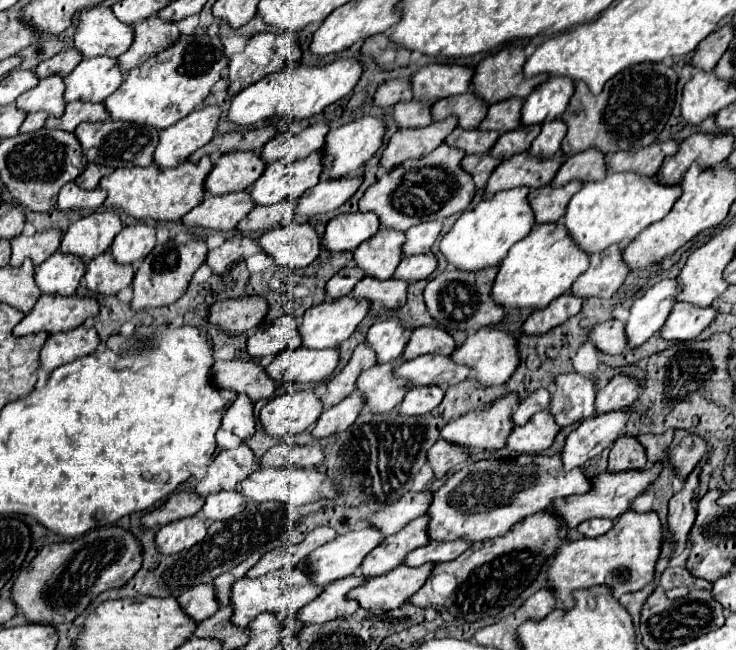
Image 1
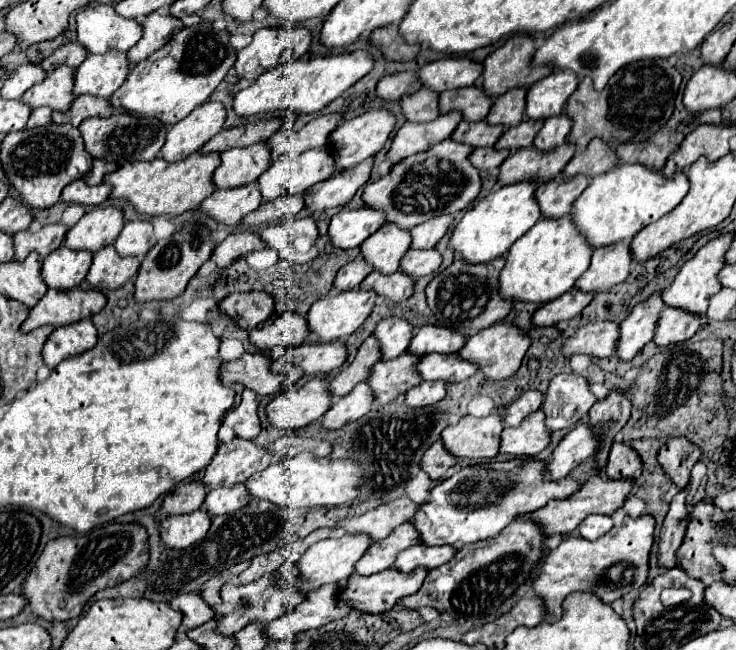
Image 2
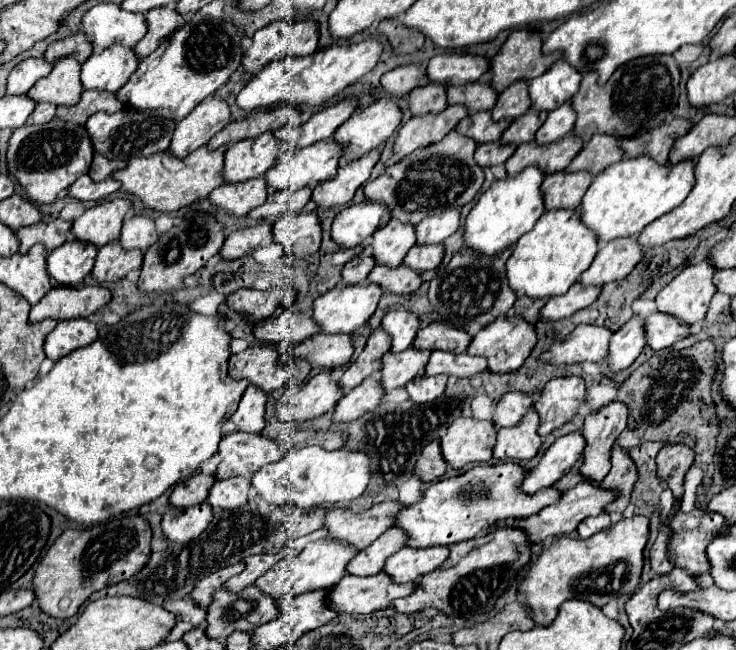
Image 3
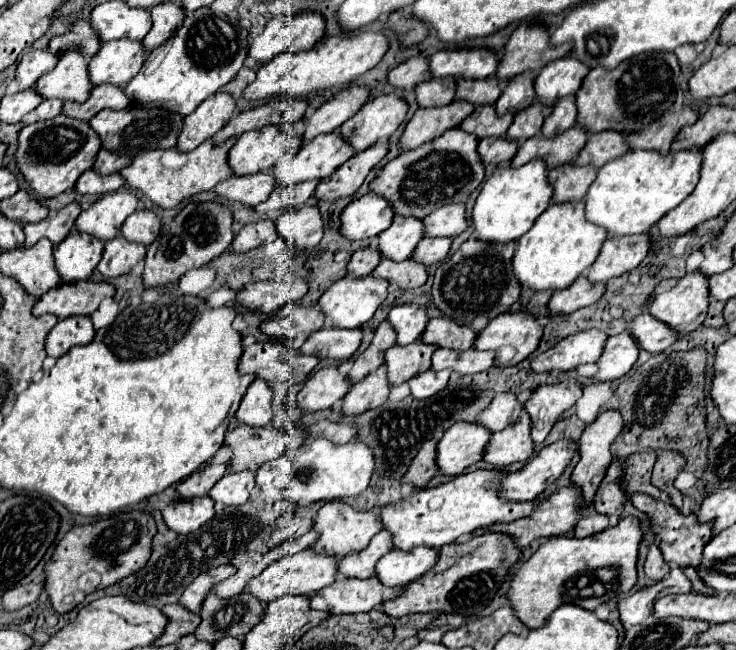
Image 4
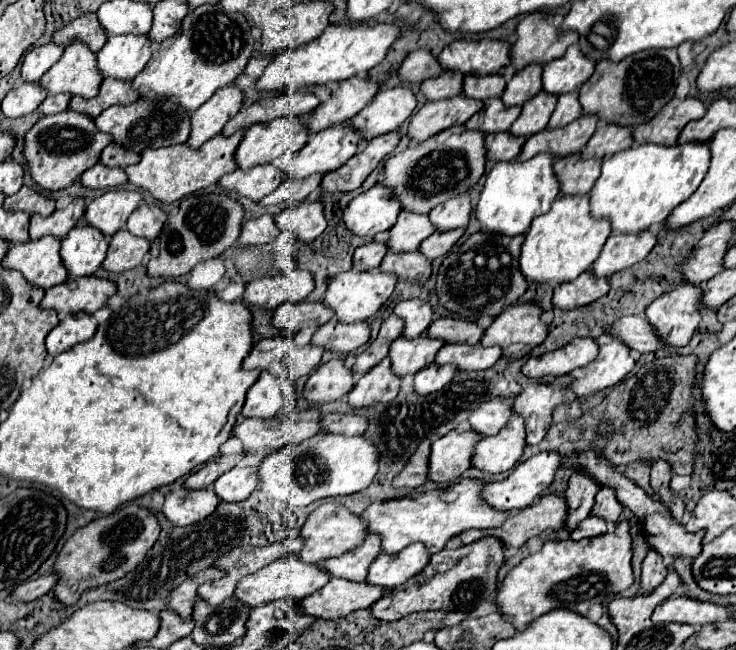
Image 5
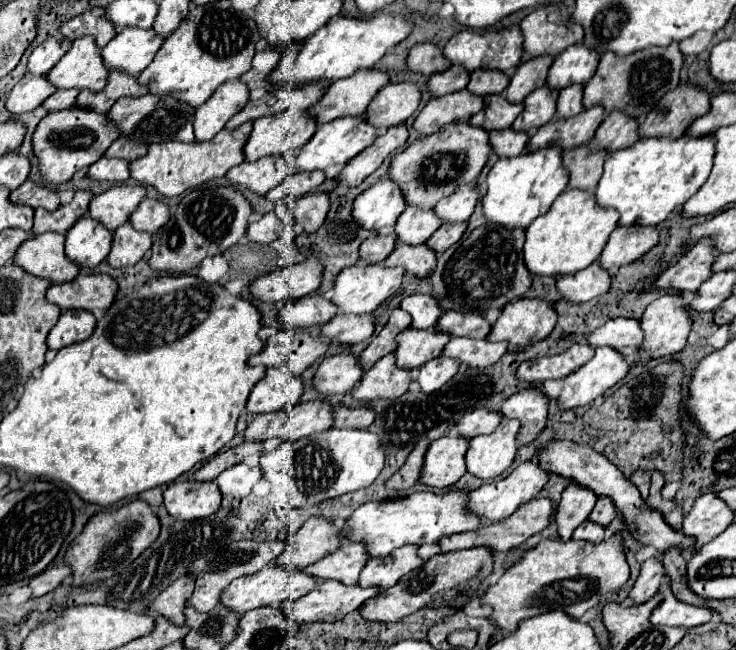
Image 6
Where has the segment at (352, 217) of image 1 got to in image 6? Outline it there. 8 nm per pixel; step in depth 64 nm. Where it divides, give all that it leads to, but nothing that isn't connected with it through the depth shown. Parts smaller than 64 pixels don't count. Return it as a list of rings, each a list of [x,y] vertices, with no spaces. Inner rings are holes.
[[[384,178],[364,190],[354,204],[354,216],[356,222],[362,224],[366,230],[382,230],[392,228],[398,220],[398,216],[406,208],[406,198],[402,196],[400,186]]]

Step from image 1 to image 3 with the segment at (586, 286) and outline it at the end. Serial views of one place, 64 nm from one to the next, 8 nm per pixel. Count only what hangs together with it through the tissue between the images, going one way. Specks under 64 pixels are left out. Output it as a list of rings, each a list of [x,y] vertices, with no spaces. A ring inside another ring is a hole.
[[[630,236],[628,240],[604,242],[600,244],[592,266],[580,276],[580,282],[586,286],[604,286],[608,282],[622,280],[632,272],[642,256],[644,250],[636,236]]]

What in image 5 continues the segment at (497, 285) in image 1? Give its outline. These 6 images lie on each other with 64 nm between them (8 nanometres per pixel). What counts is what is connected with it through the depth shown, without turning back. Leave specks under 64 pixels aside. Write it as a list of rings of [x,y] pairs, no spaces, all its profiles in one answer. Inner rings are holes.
[[[564,194],[554,200],[552,208],[546,214],[532,220],[532,226],[526,232],[526,240],[522,244],[520,268],[528,282],[552,282],[552,286],[556,286],[574,280],[592,268],[610,232],[612,226],[606,218],[592,216],[588,194]]]

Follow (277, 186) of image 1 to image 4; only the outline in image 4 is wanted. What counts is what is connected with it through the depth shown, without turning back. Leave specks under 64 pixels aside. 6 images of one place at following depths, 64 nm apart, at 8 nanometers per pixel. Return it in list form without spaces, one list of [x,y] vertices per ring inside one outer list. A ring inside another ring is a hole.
[[[340,132],[320,134],[314,140],[306,142],[296,154],[284,156],[274,168],[278,184],[296,184],[304,180],[320,180],[336,172],[350,156],[354,154],[348,140]]]

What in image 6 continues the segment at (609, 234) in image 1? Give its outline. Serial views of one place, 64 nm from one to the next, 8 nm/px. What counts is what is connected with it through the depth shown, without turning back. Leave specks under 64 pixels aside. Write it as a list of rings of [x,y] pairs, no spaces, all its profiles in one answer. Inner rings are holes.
[[[654,136],[646,140],[638,140],[636,144],[616,150],[608,156],[604,164],[604,174],[596,188],[596,200],[604,208],[614,208],[620,212],[620,226],[656,226],[660,224],[670,212],[682,208],[692,194],[700,190],[712,170],[714,162],[714,136],[680,136],[680,138],[666,138]]]

